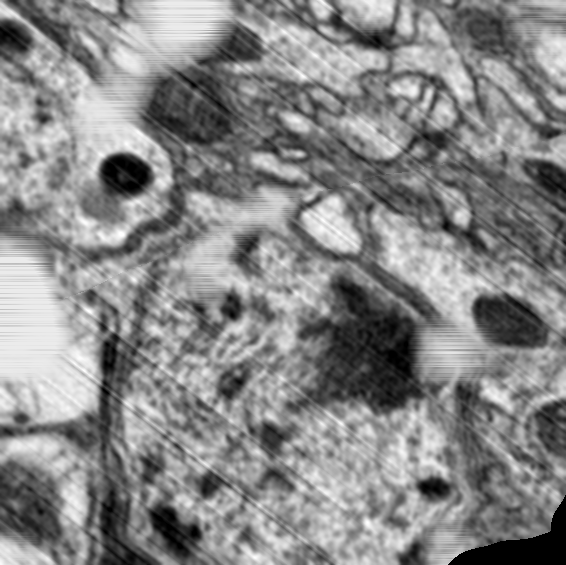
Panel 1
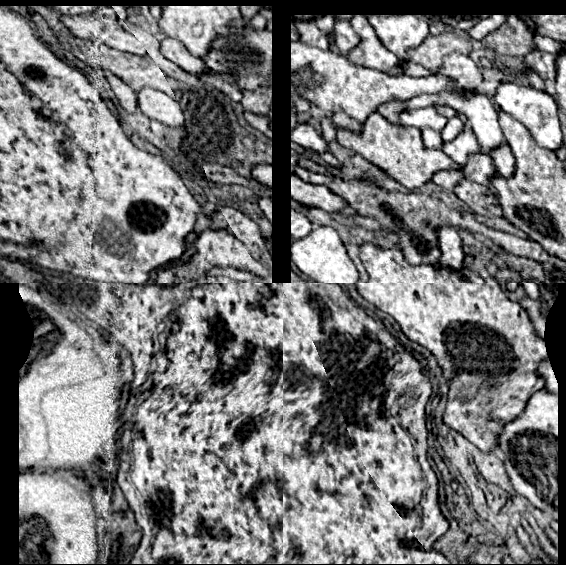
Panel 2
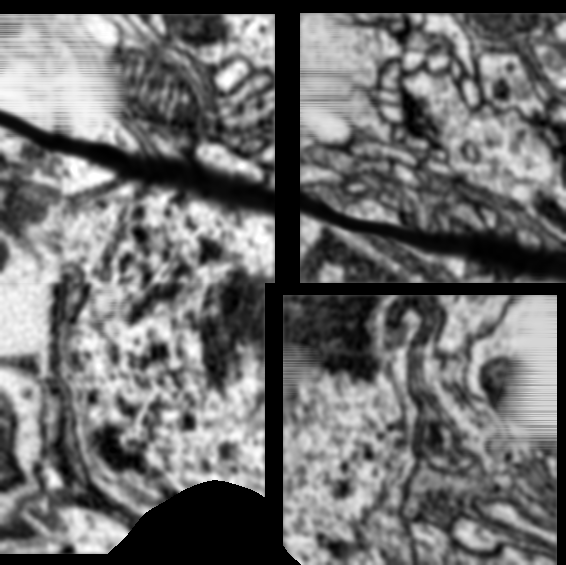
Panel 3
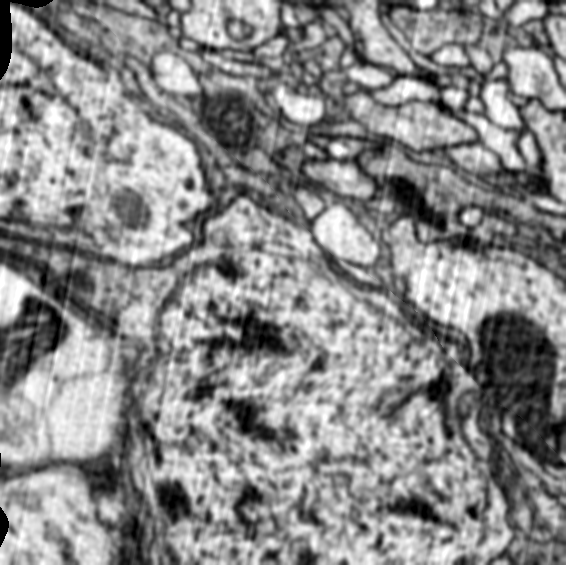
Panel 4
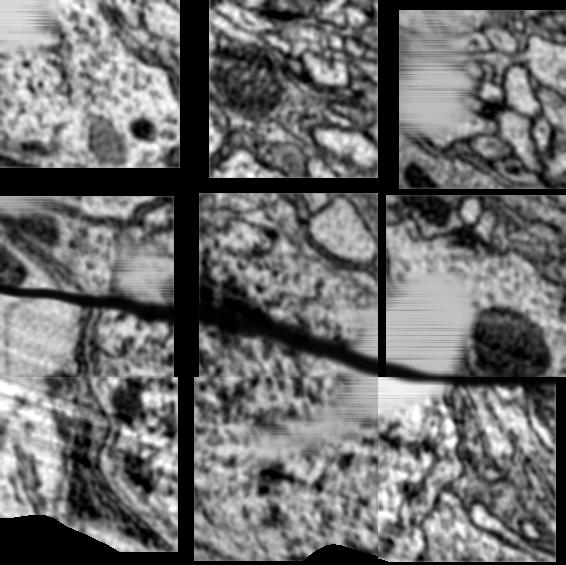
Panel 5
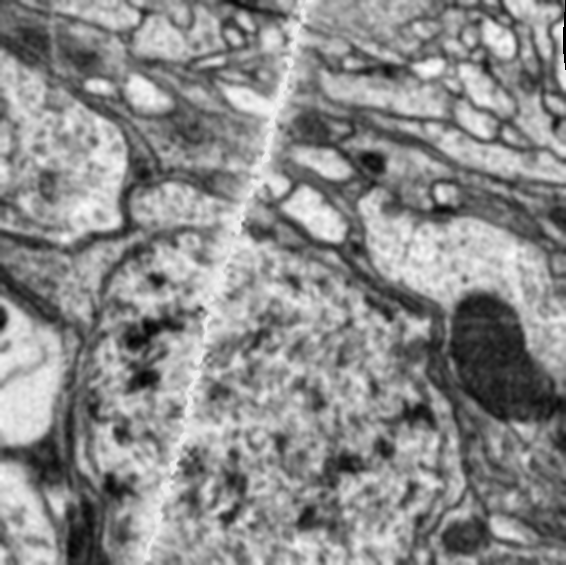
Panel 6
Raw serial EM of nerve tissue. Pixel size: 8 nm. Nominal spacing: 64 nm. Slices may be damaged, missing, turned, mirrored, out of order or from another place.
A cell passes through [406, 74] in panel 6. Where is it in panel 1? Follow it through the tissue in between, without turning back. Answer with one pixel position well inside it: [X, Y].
[371, 130]

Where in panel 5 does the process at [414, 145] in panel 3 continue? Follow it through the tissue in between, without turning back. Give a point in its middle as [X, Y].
[493, 148]

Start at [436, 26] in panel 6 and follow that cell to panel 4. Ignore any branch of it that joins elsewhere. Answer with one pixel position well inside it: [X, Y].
[454, 55]

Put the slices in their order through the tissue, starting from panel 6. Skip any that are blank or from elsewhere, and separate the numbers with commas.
6, 4, 5, 2, 1, 3

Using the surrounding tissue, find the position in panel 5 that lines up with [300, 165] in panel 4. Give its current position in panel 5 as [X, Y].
[319, 133]

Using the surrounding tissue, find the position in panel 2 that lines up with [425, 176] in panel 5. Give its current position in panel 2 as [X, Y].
[396, 206]

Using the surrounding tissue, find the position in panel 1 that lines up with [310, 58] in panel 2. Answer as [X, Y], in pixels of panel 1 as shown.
[284, 33]

